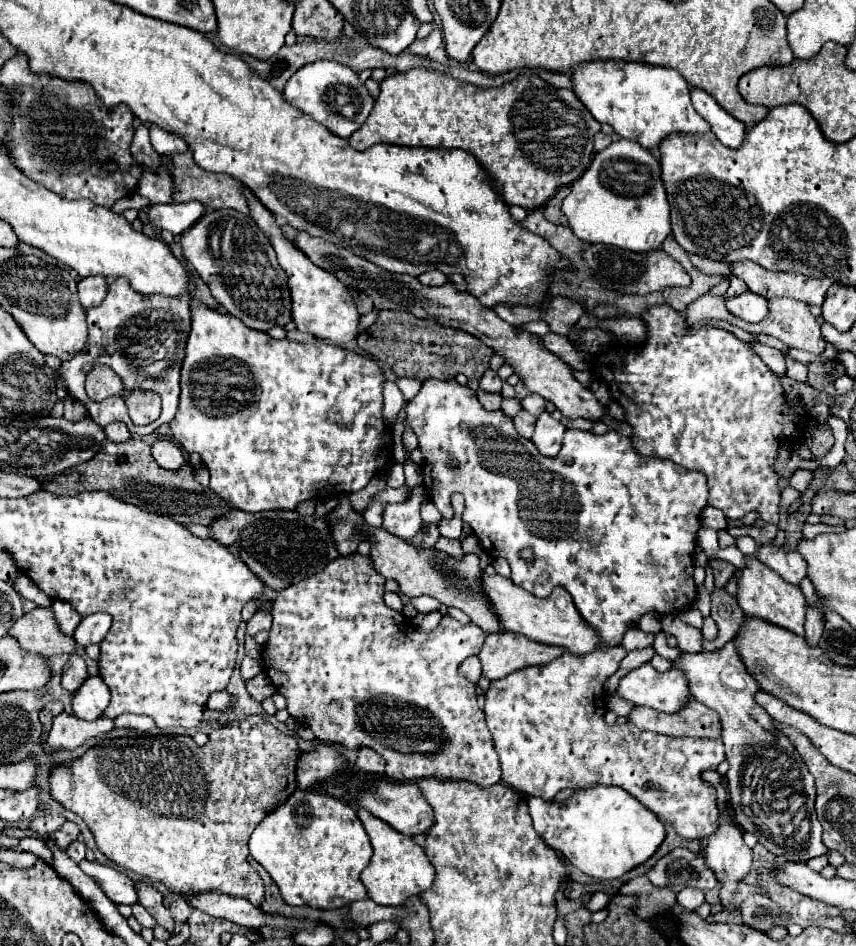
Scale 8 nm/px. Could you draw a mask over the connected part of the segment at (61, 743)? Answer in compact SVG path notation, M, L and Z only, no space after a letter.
M62 712L53 719L51 732L45 744L45 754L51 754L55 750L75 750L83 746L83 742L109 730L113 730L113 720L99 718L93 722L85 722L77 716Z

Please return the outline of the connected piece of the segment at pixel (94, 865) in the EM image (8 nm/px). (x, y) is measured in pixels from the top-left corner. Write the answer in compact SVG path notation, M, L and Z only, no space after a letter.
M87 858L79 862L79 868L91 876L101 890L109 896L109 900L113 900L115 904L133 904L137 902L137 894L135 894L135 882L131 878L127 878L123 872L103 866L97 860L89 862Z

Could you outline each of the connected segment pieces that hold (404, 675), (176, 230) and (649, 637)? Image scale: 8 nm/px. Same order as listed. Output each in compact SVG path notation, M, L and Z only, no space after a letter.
M361 554L337 556L321 572L317 572L317 574L313 574L313 576L297 582L297 584L291 584L285 590L281 590L277 594L275 602L273 602L273 626L269 630L269 640L263 648L265 674L273 682L275 690L285 696L289 714L299 724L311 728L313 734L317 736L317 740L329 742L329 744L339 742L347 748L361 748L361 746L373 748L375 752L379 752L387 760L385 774L391 780L397 780L397 782L409 782L411 780L411 782L415 782L415 780L433 776L433 778L449 778L449 780L467 780L467 782L473 782L473 784L483 786L483 788L489 788L489 786L497 784L501 780L501 768L499 768L497 754L493 750L493 738L491 738L491 734L487 730L487 724L485 724L485 714L477 706L475 684L461 678L459 672L457 672L459 664L467 656L479 654L479 650L483 646L483 640L485 640L485 632L481 628L477 628L477 624L473 624L473 622L461 624L459 620L455 620L451 616L443 616L443 620L439 622L439 626L433 632L423 634L423 632L413 628L411 620L405 622L401 612L395 612L395 610L387 608L385 602L383 602L383 594L385 594L385 578L381 574L377 574L377 570L373 568L373 560L369 560L369 556L361 556Z
M199 202L151 204L149 208L143 208L143 210L147 214L147 220L153 226L157 226L161 230L169 230L175 236L185 232L189 226L193 226L205 214L205 206L201 206Z
M631 626L631 628L625 632L623 642L621 642L621 646L623 646L625 650L637 650L637 648L645 648L645 646L649 646L649 644L653 644L653 634L645 634L639 626Z

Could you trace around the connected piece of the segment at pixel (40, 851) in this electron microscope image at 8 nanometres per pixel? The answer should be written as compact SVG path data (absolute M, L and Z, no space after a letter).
M25 836L25 838L21 838L19 840L19 844L17 844L17 848L19 850L25 850L25 852L33 852L33 854L37 854L41 860L45 860L47 864L51 864L51 850L45 846L45 842L41 842L41 840L37 840L37 838L29 838L29 836Z

